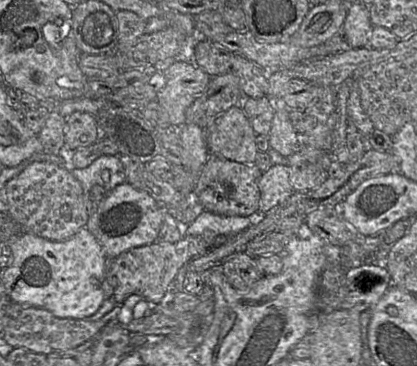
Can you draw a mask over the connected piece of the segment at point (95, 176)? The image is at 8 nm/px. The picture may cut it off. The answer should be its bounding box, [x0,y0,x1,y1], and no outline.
[64,151,126,212]

